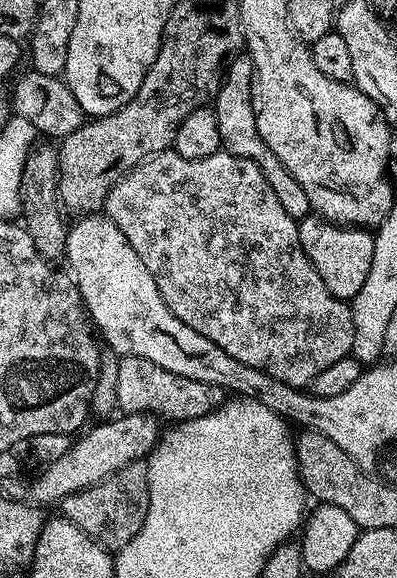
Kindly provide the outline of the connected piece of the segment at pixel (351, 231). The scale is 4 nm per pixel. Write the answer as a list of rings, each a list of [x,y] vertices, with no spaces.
[[[317,214],[299,220],[298,233],[300,246],[308,262],[312,262],[316,274],[320,274],[320,282],[324,282],[336,298],[353,301],[354,296],[360,294],[360,286],[364,286],[364,281],[368,279],[368,270],[372,270],[375,233],[365,228],[331,224]]]

